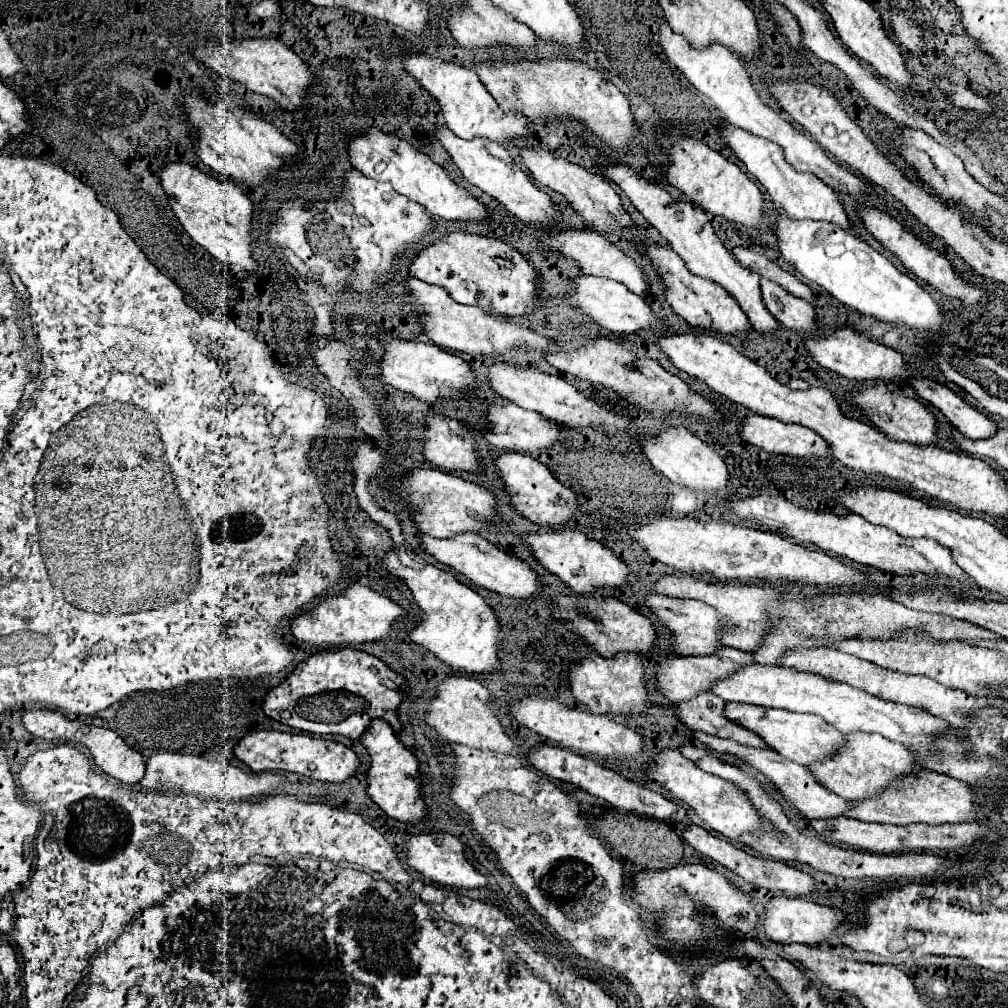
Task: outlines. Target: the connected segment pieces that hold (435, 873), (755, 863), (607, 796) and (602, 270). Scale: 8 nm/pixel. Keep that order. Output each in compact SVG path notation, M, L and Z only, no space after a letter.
M451 833L413 835L405 847L407 847L407 863L435 883L441 883L445 887L457 887L457 889L487 887L487 877L471 865L471 861L467 859L465 845Z
M689 825L685 831L683 831L683 837L685 841L695 847L697 851L701 851L703 855L711 857L713 861L733 869L739 877L743 877L745 881L757 885L757 887L765 887L769 891L783 891L783 893L789 893L789 895L797 895L797 897L803 897L803 895L811 895L815 893L815 879L783 861L775 861L775 859L761 859L761 857L755 857L755 855L749 855L747 851L743 849L737 849L735 845L731 845L729 841L723 841L719 837L715 837L713 833L709 833L707 829L703 827L697 827L697 825Z
M537 745L529 753L529 763L533 767L537 767L539 771L543 771L547 777L573 783L573 785L589 791L591 795L597 795L597 797L609 801L611 805L615 805L619 809L633 811L633 813L647 815L647 817L657 817L657 819L669 819L675 815L675 803L671 799L665 799L661 793L655 793L647 787L641 787L641 785L625 779L623 775L619 775L613 769L607 769L603 765L595 765L591 759L581 757L573 751L565 751L561 747L551 747L551 745Z
M561 231L561 233L547 235L541 241L549 249L555 249L555 253L561 253L565 257L575 259L585 275L613 279L617 283L623 283L631 293L637 293L637 295L645 295L649 291L649 279L643 273L643 267L637 261L633 261L629 255L625 255L617 245L609 243L599 233L591 233L591 231Z

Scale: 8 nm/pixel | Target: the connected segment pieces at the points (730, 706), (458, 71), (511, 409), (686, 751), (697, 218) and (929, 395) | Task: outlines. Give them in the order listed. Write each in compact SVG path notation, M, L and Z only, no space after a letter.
M727 703L725 717L759 733L773 751L779 755L799 763L799 765L811 765L819 761L827 761L835 757L843 745L845 745L845 735L841 735L833 725L827 725L817 715L811 713L795 713L795 711L785 711L785 709L767 709L759 705L749 705L749 703Z
M409 55L403 59L405 69L441 103L443 115L447 119L449 129L461 137L461 139L475 139L483 137L489 141L495 141L499 145L513 143L517 139L527 139L531 135L529 131L529 121L521 117L519 113L503 113L497 101L491 97L491 93L485 89L481 83L479 75L473 69L459 67L459 65L449 65L441 59L431 59L431 57L417 57Z
M509 403L507 407L499 407L499 405L491 405L487 409L487 419L491 421L491 433L485 433L483 437L493 443L497 449L509 449L509 451L523 451L523 453L531 453L535 455L537 451L547 451L547 449L553 449L553 445L557 443L563 443L565 437L563 437L563 431L559 429L559 425L551 419L547 419L545 415L537 413L537 411L527 411L527 409L521 409L513 403Z
M685 745L685 747L679 747L679 751L681 751L687 759L691 759L691 761L699 761L701 757L705 757L705 755L707 755L707 751L705 751L705 749L695 747L695 745Z
M607 165L605 177L613 179L625 191L625 195L631 199L635 209L671 243L673 251L685 261L687 269L693 275L705 277L705 279L721 285L727 293L731 293L737 299L737 303L741 305L741 309L745 311L745 315L749 317L749 321L751 321L751 325L757 333L769 335L769 333L775 333L781 327L781 323L769 313L769 309L763 303L761 287L759 287L759 275L745 269L739 261L735 261L733 253L723 247L723 243L713 233L711 221L709 221L705 211L701 211L699 207L693 207L691 203L685 203L685 201L671 197L665 189L651 185L649 181L639 177L637 171L629 169L629 167Z
M911 379L915 391L937 407L957 429L971 441L987 439L997 433L997 423L973 409L967 401L963 401L957 393L953 393L947 385L929 379Z

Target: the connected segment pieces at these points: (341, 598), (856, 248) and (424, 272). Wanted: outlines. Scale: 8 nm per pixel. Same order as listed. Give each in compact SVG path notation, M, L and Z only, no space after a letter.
M359 583L347 587L341 595L325 599L311 611L299 615L291 623L291 631L297 641L319 647L319 649L335 649L335 647L351 647L369 641L383 641L389 637L395 621L407 615L407 611L377 591L363 587Z
M779 209L775 229L781 255L793 263L803 277L827 289L841 303L879 321L907 325L917 331L943 331L947 319L937 301L931 299L931 295L915 279L899 271L883 253L863 239L839 229L839 225L833 223L791 221L785 217L783 209Z
M451 233L443 241L423 249L413 259L409 271L413 277L425 283L447 289L457 303L477 305L487 313L523 317L539 307L539 295L535 289L535 265L511 245L483 235Z

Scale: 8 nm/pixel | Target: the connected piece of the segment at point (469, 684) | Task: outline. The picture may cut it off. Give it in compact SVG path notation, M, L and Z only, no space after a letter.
M449 677L445 679L439 689L437 689L437 697L435 701L431 701L425 709L425 721L437 729L437 733L451 741L451 743L461 743L473 749L487 749L493 753L517 753L517 743L505 733L505 727L501 725L495 709L493 709L493 701L491 701L491 693L487 687L483 687L479 681L475 679L465 679L465 677Z

